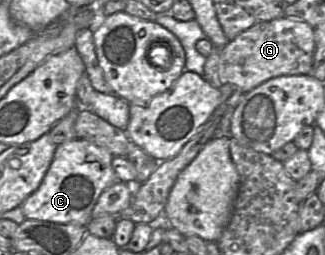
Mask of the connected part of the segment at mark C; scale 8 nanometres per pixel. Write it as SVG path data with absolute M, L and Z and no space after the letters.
M75 138L59 144L40 186L21 204L25 218L86 227L92 218L92 210L101 193L118 181L112 168L113 157L107 149L84 139Z

